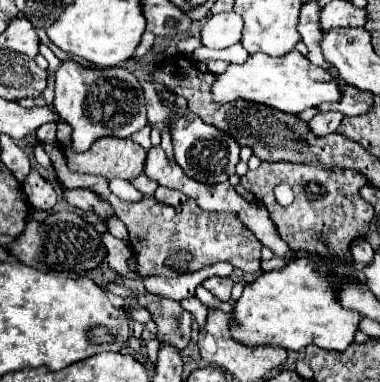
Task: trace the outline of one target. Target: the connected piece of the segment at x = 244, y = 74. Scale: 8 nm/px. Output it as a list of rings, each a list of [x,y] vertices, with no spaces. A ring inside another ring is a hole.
[[[296,48],[278,58],[258,52],[254,56],[248,56],[244,64],[230,64],[224,74],[216,76],[212,94],[214,102],[232,102],[236,98],[244,98],[290,114],[300,114],[302,110],[320,106],[324,102],[338,102],[344,96],[338,78],[334,78],[328,68],[314,66]]]

